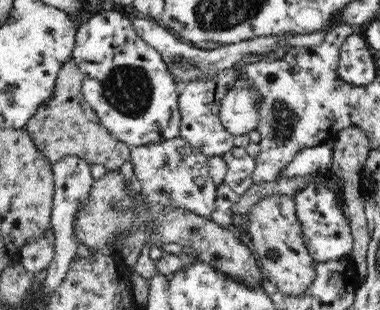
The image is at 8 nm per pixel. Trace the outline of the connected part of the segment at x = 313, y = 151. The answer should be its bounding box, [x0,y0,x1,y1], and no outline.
[281,139,335,178]

